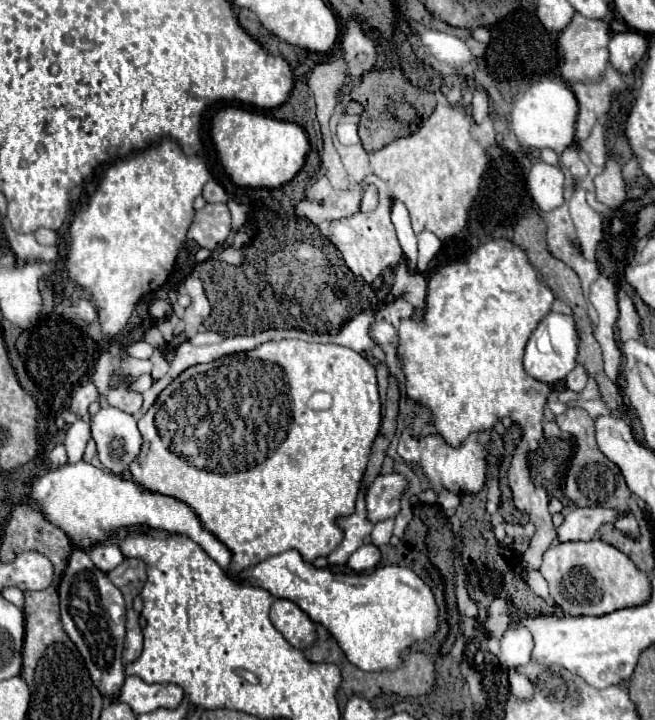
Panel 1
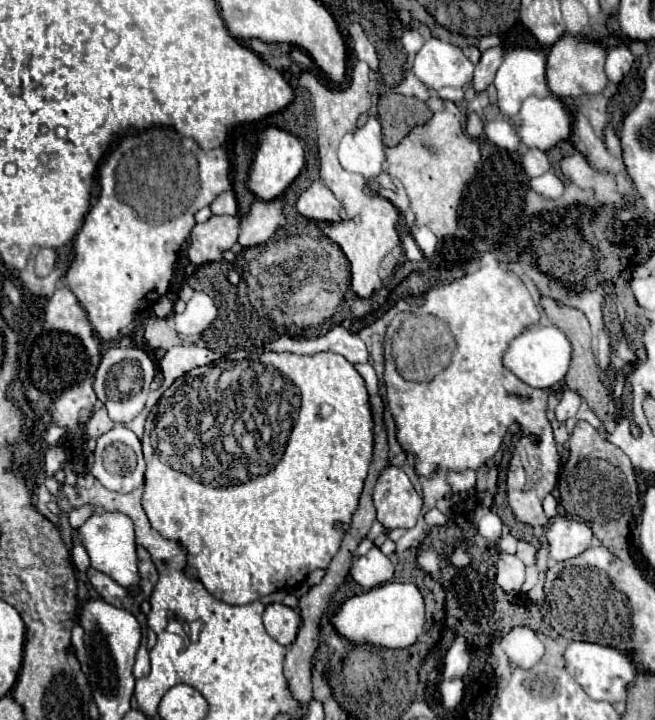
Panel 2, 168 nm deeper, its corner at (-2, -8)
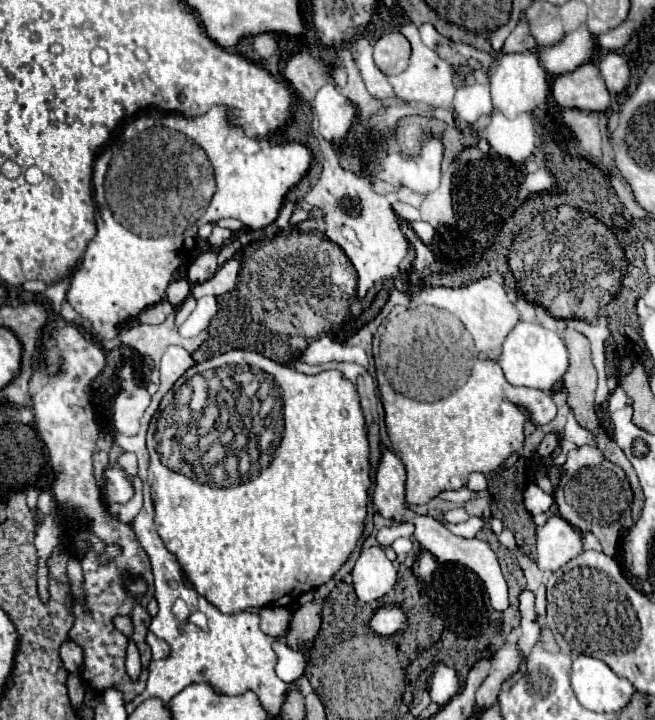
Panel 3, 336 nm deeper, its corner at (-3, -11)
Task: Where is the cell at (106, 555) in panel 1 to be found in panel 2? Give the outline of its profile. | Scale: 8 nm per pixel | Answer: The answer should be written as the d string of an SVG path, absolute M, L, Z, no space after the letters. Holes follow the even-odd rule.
M105 511L101 515L91 515L79 529L79 543L85 547L91 567L107 573L113 581L127 589L129 595L137 595L141 591L141 579L137 573L137 555L135 555L135 535L133 535L133 521L125 513Z

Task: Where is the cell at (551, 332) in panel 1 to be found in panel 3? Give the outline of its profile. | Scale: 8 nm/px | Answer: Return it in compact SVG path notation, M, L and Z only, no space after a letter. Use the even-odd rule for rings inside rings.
M518 322L516 328L506 336L502 356L496 360L506 376L506 380L514 386L528 386L538 390L550 390L568 370L568 350L562 338L538 324Z

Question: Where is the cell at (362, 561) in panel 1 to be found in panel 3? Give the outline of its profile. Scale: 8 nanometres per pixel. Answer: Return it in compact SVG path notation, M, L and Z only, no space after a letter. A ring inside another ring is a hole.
M380 546L362 550L352 570L354 590L362 602L372 602L388 594L396 584L396 568Z

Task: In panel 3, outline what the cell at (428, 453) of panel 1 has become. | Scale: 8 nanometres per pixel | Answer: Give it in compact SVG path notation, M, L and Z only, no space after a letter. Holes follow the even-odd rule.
M474 472L474 474L468 478L468 484L466 484L466 488L468 488L468 490L474 490L474 492L482 492L482 490L486 490L486 486L488 486L488 480L486 480L486 476L480 474L480 472Z

